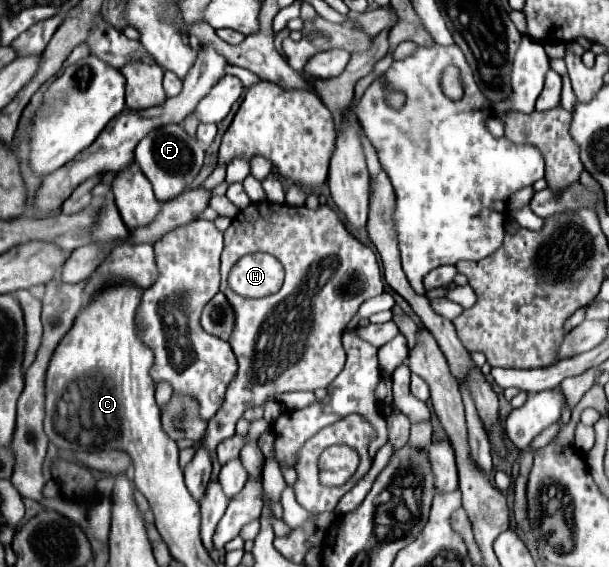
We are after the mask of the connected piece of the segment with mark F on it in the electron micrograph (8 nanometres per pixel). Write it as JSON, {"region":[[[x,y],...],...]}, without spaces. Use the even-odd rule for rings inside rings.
{"region":[[[165,125],[153,129],[147,137],[143,137],[135,149],[135,163],[143,171],[143,175],[151,181],[155,197],[159,201],[169,201],[177,195],[181,195],[191,181],[197,177],[197,173],[203,167],[203,149],[201,145],[185,133],[179,125]]]}

